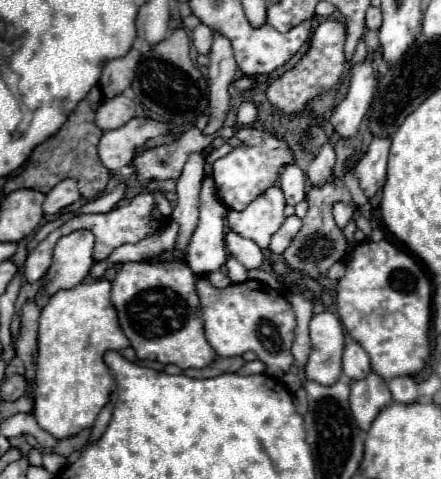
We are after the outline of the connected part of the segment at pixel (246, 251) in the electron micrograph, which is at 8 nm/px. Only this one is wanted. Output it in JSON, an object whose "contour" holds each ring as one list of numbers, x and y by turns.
{"contour":[[227,232,225,246,227,246,227,252,233,258,237,258,247,270,259,268,263,264,263,250,255,242,251,242,235,232]]}

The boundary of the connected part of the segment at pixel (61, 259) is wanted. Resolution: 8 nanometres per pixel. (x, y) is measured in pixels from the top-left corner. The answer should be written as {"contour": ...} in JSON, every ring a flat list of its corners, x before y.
{"contour":[[87,230,71,232,55,244,53,264,45,276,45,288,49,294,83,282,93,264,93,244,95,236]]}

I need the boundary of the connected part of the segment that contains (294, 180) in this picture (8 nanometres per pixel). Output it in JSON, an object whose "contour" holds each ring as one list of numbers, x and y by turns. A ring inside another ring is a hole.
{"contour":[[289,164,283,172,281,172,281,180,279,180,279,188,285,194,287,204,295,206,301,200,305,200,307,196,307,174,297,166,297,164]]}

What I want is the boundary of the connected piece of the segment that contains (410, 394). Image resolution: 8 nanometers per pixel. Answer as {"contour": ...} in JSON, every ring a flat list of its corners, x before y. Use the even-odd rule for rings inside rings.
{"contour":[[403,376,403,378,393,378,389,382,389,390,393,394,393,400,399,402,399,404,413,404,419,400,419,394,417,394,417,382,409,376]]}

